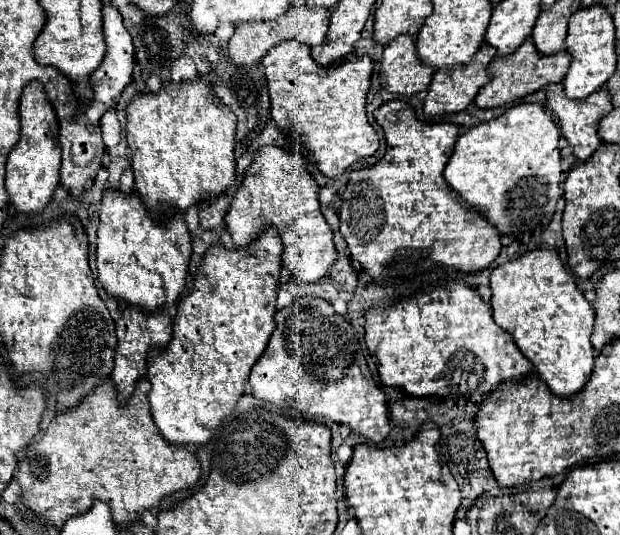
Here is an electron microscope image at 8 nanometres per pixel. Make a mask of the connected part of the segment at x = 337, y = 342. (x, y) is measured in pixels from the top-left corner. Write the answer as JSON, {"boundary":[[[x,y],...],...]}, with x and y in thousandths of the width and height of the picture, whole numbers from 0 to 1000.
{"boundary":[[[515,555],[476,559],[473,574],[460,574],[444,585],[444,604],[447,611],[434,634],[434,645],[402,701],[405,738],[421,757],[440,757],[453,768],[479,768],[485,779],[511,791],[544,787],[547,794],[560,794],[569,809],[585,813],[598,828],[618,828],[631,806],[621,735],[602,712],[569,607],[547,589],[534,566]]]}

